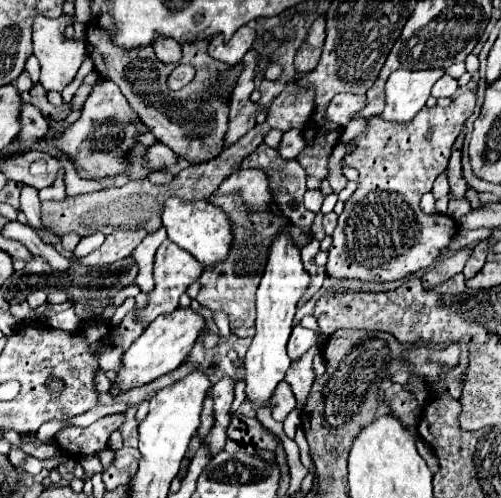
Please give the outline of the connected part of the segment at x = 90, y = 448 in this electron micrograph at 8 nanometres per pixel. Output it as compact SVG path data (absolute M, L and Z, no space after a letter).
M111 414L105 418L99 418L95 424L87 428L79 426L63 426L55 436L53 442L61 452L67 456L87 456L87 454L97 454L103 448L107 448L109 434L117 430L123 422L121 414Z

